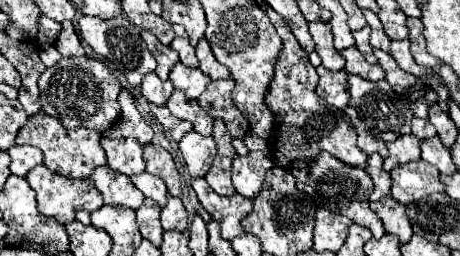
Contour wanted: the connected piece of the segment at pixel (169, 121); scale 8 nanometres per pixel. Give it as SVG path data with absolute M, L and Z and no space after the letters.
M150 105L150 109L152 109L154 117L162 123L162 127L170 133L170 137L172 137L174 141L180 141L182 135L192 129L192 123L190 123L190 121L182 121L182 119L178 119L178 117L174 117L174 115L168 111L168 107Z

